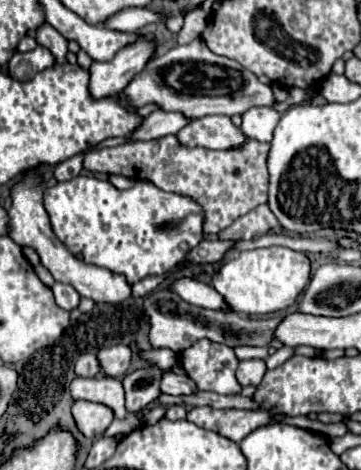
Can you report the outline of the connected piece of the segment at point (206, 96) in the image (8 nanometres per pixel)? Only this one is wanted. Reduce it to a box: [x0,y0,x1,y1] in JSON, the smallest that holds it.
[123,37,275,117]

